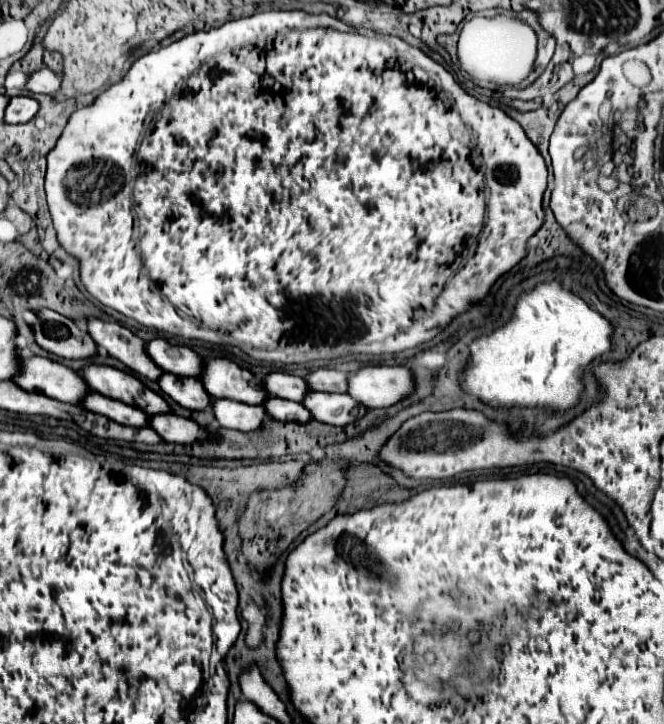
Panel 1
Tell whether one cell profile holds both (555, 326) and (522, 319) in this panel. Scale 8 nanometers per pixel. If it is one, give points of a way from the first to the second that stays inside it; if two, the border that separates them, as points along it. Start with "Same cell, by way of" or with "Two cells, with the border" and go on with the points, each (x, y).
Same cell, by way of (538, 325)

